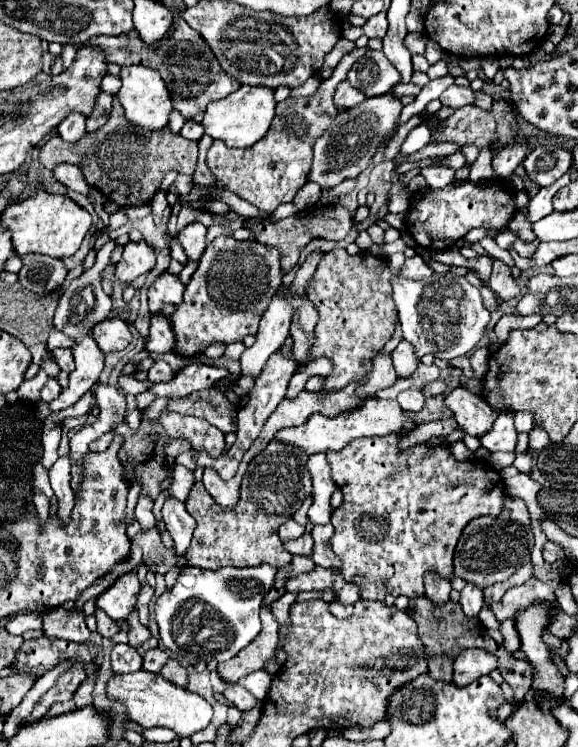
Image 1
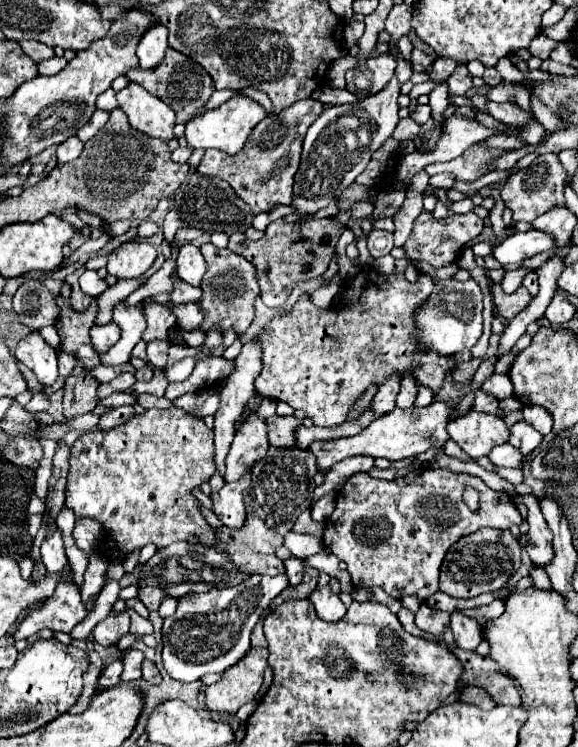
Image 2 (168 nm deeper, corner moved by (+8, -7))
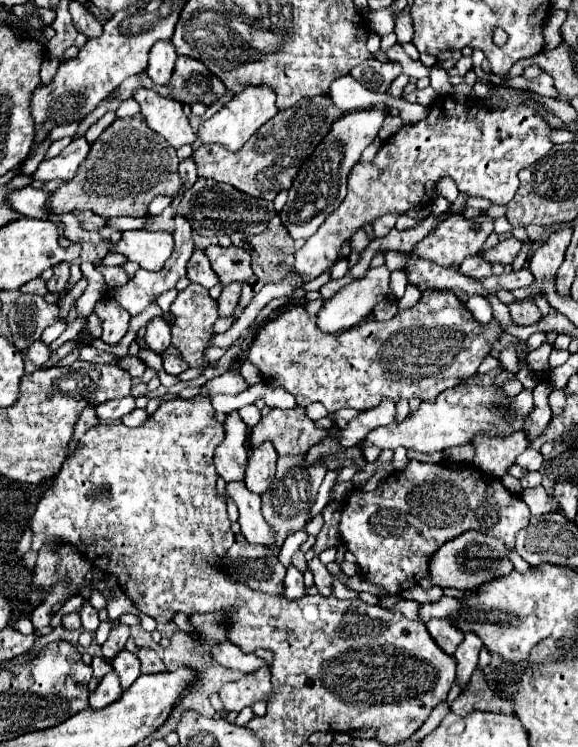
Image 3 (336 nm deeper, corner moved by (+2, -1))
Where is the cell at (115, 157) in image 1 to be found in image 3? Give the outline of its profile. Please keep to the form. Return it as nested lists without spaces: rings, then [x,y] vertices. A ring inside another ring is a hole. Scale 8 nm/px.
[[[143,115],[115,119],[115,123],[91,145],[89,157],[83,161],[77,177],[63,183],[57,193],[49,197],[49,209],[55,213],[93,211],[95,215],[109,217],[143,217],[147,205],[157,195],[177,195],[181,179],[177,175],[177,151],[149,125]]]

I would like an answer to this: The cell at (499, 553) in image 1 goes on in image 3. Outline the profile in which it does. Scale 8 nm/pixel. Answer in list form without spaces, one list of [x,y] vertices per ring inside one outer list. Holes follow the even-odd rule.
[[[467,531],[447,543],[443,543],[429,559],[429,573],[433,579],[421,579],[419,585],[429,589],[433,585],[439,587],[455,587],[461,591],[473,591],[477,585],[493,579],[493,577],[501,577],[501,575],[509,575],[513,571],[511,561],[507,559],[507,551],[505,545],[501,545],[501,541],[485,537],[483,533],[477,531]]]

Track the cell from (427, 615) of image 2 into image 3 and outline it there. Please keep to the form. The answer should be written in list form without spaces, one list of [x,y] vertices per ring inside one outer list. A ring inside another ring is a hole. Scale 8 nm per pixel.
[[[431,619],[427,623],[427,631],[431,635],[431,639],[447,653],[453,655],[455,649],[461,645],[463,641],[463,633],[453,627],[453,623],[449,619]]]

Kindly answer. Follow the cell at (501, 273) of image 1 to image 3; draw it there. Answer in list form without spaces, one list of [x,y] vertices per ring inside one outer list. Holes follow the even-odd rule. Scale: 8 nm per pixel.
[[[525,299],[525,301],[519,301],[519,303],[511,303],[509,305],[509,311],[511,311],[511,321],[519,327],[523,325],[533,325],[541,319],[541,311],[539,307],[533,303],[533,299]]]

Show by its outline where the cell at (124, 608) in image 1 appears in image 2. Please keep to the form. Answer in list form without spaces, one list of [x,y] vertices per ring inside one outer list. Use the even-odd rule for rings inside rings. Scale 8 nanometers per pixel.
[[[109,613],[97,627],[93,629],[95,643],[109,647],[117,643],[129,631],[129,615],[127,613]]]

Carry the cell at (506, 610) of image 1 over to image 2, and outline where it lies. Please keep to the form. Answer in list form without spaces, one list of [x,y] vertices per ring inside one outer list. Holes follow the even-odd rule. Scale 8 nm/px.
[[[495,599],[495,601],[493,601],[491,605],[487,605],[487,607],[475,607],[475,609],[469,609],[467,615],[471,615],[473,619],[477,619],[481,625],[485,625],[489,619],[499,617],[503,611],[505,611],[505,599]]]

